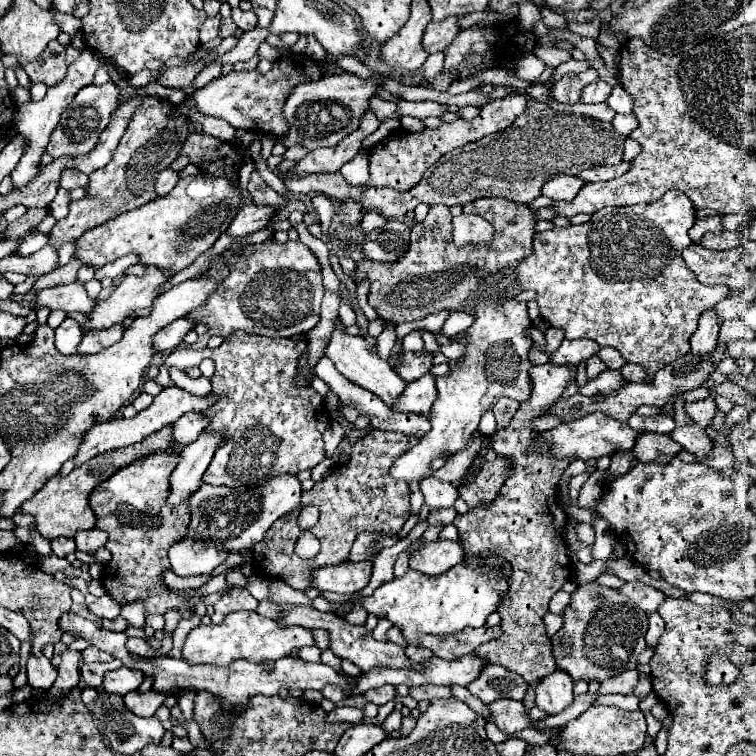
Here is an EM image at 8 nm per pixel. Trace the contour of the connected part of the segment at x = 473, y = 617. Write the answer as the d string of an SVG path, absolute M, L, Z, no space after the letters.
M487 556L483 566L473 568L465 562L453 566L441 576L423 576L419 572L409 570L403 578L385 582L371 596L363 596L355 602L335 604L335 614L347 616L355 604L361 604L369 614L377 618L387 618L399 628L405 640L411 646L421 648L421 636L453 636L455 632L465 630L467 626L479 628L485 624L487 616L493 614L501 602L501 592L507 590L507 582L499 574L499 566L505 564L497 556Z

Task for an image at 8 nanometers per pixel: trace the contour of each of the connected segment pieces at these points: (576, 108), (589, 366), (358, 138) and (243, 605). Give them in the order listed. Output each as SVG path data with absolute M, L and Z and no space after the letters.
M551 94L549 95L548 106L565 114L580 113L605 122L611 122L616 115L616 112L605 102L598 104L583 104L581 102L561 104L553 100Z
M596 355L589 358L586 362L586 372L587 377L590 379L596 378L601 372L603 372L607 367L600 358Z
M373 110L365 112L357 130L353 130L341 144L333 148L319 148L309 152L303 160L299 160L289 172L295 176L309 176L309 174L331 174L337 172L343 164L353 160L361 150L363 140L379 128L379 120Z
M231 590L227 592L217 604L211 620L220 624L225 620L227 614L237 612L237 610L257 610L257 600L247 592L247 590Z

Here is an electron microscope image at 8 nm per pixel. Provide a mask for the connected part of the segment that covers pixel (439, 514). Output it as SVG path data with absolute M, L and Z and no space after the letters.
M442 508L438 511L432 512L428 516L428 522L429 525L442 523L444 525L451 524L455 518L455 516L458 515L457 511L455 509L451 508Z

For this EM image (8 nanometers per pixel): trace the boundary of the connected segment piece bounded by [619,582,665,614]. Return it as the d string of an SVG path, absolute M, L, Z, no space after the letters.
M625 582L621 588L619 588L621 594L629 596L643 612L651 614L651 612L657 612L657 604L663 602L665 594L653 586L647 586L643 582Z

